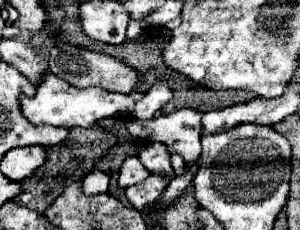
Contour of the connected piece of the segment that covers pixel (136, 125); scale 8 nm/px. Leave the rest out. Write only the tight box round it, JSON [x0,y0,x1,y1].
[128,109,202,165]

